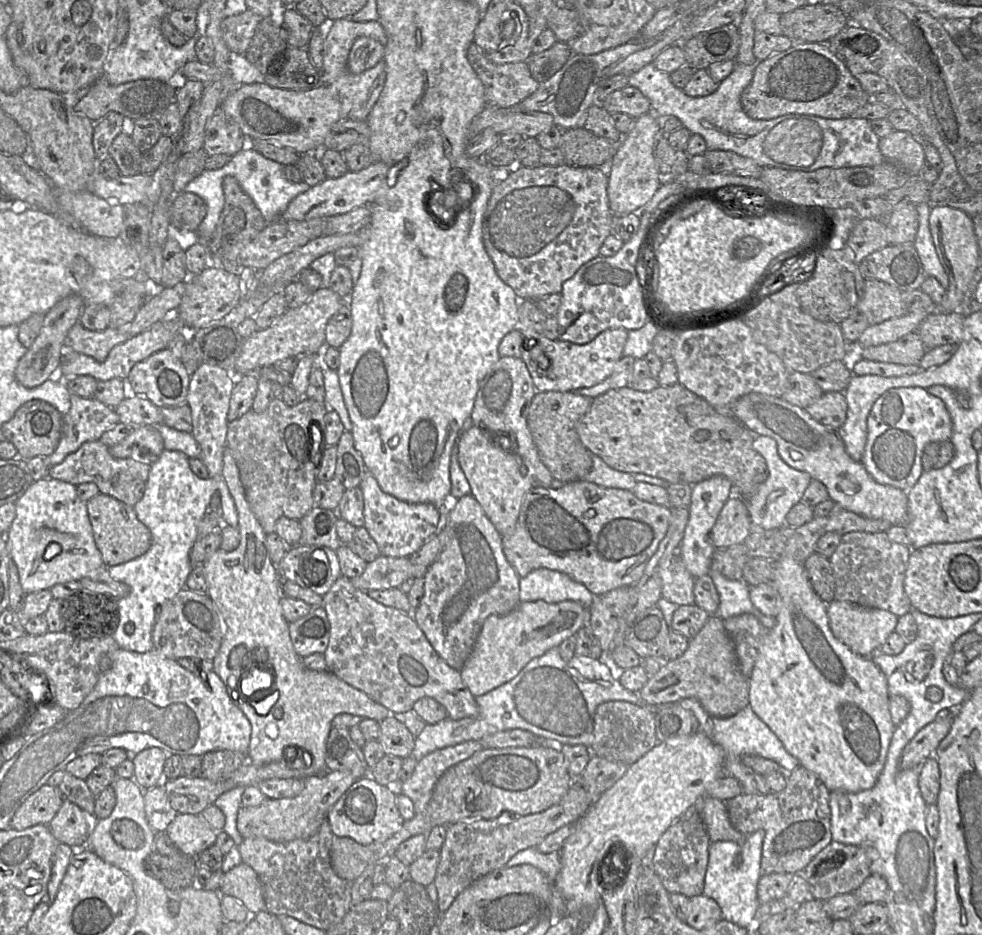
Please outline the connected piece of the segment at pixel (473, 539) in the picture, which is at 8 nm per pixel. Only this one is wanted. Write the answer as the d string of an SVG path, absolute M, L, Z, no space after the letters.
M471 494L452 501L445 508L441 529L445 532L445 544L439 556L427 567L423 578L424 593L412 617L437 654L450 667L460 671L484 621L492 615L507 614L520 603L520 577L504 555L502 536Z

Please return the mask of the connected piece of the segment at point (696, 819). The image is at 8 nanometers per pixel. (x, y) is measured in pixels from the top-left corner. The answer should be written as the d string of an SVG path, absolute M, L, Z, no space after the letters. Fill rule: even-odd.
M699 803L690 806L662 834L655 845L652 867L665 889L691 898L703 894L711 841L699 812Z

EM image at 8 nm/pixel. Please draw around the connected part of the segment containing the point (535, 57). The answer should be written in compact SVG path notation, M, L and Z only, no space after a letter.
M557 41L549 49L531 54L526 61L532 77L542 83L558 72L573 54L572 50L565 42Z

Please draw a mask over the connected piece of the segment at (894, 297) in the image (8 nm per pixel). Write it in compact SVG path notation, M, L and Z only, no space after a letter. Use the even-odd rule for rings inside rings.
M865 279L863 297L858 313L865 316L869 325L880 324L907 314L902 292L896 287L876 279Z

